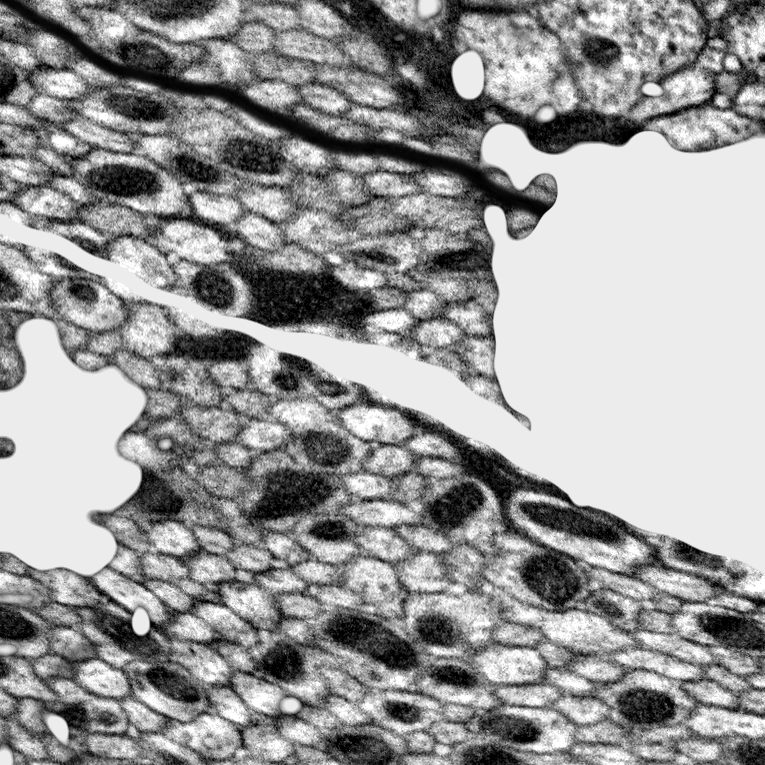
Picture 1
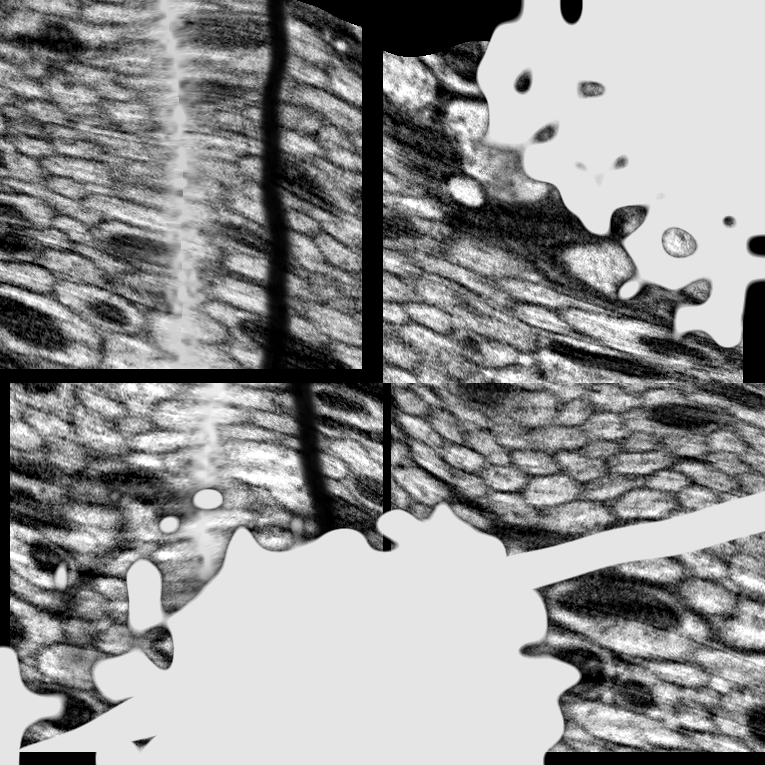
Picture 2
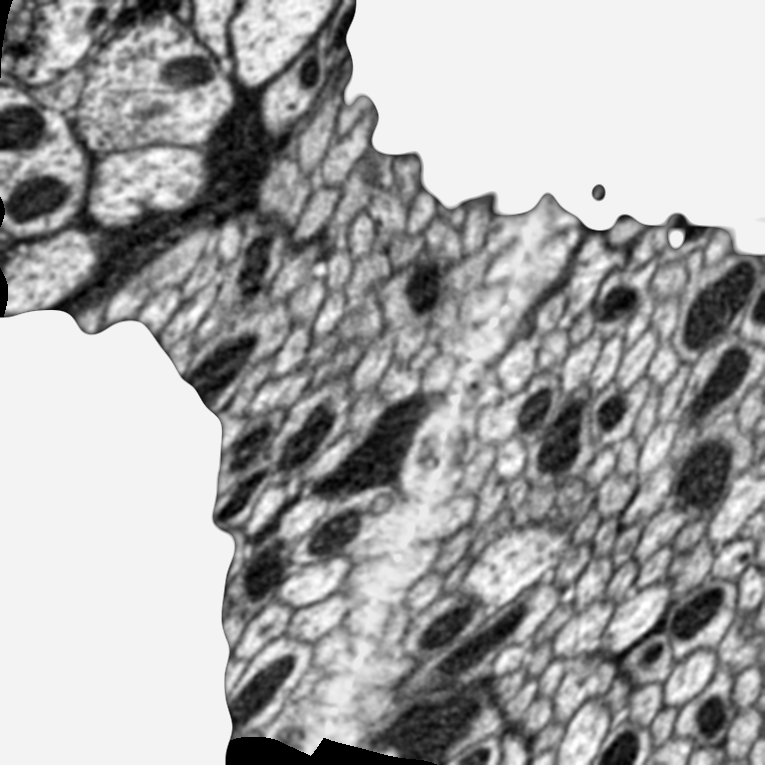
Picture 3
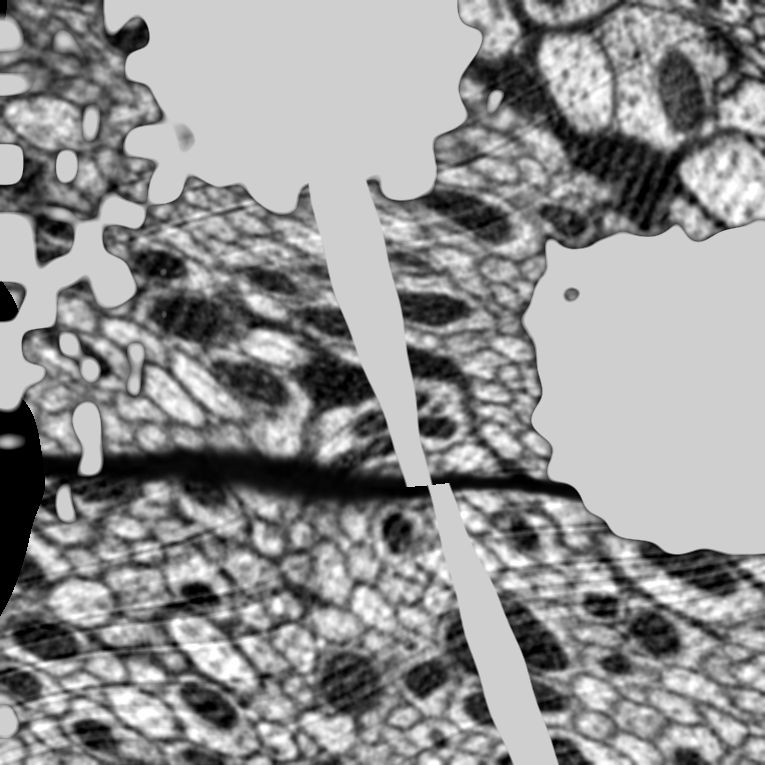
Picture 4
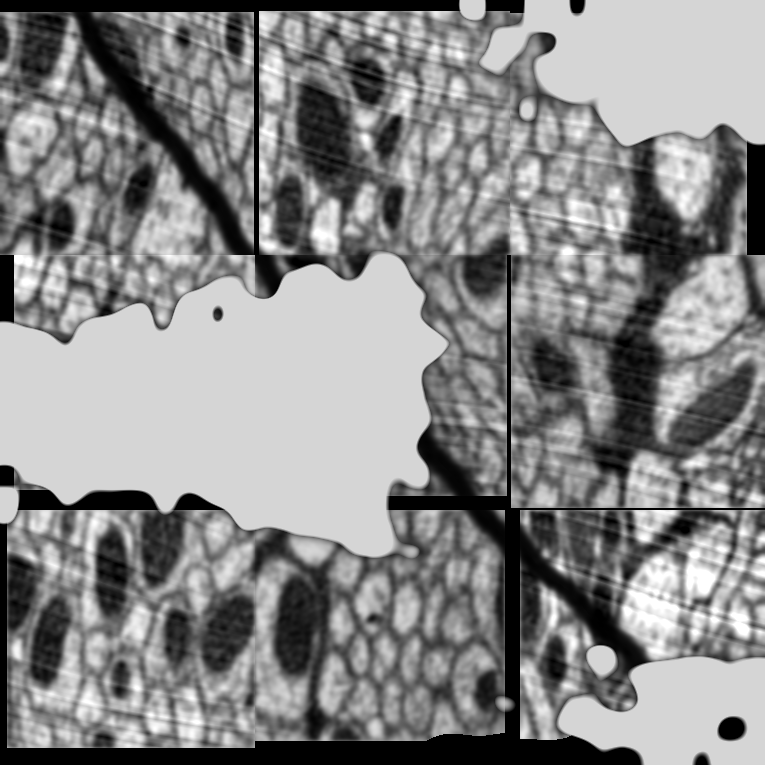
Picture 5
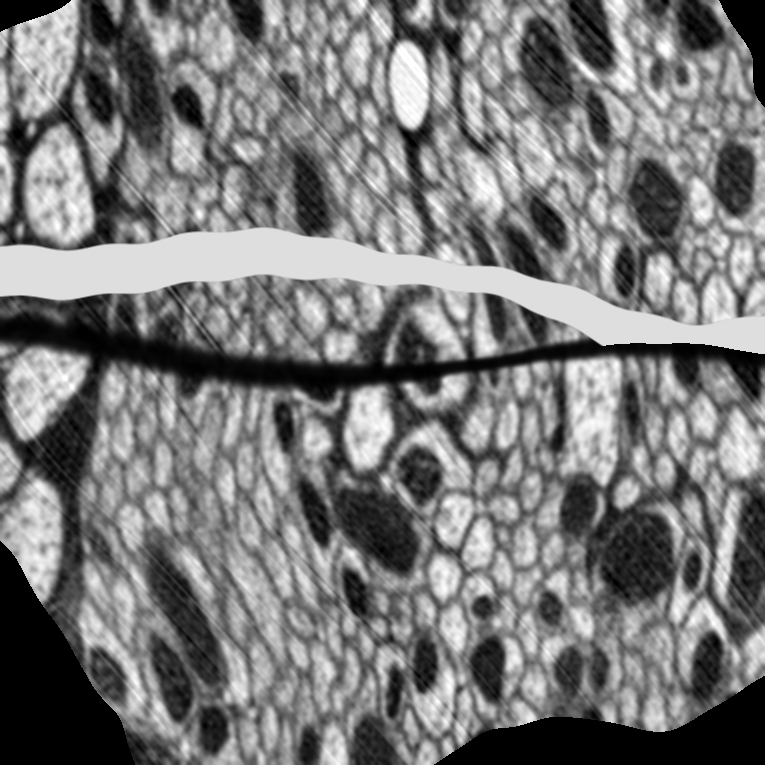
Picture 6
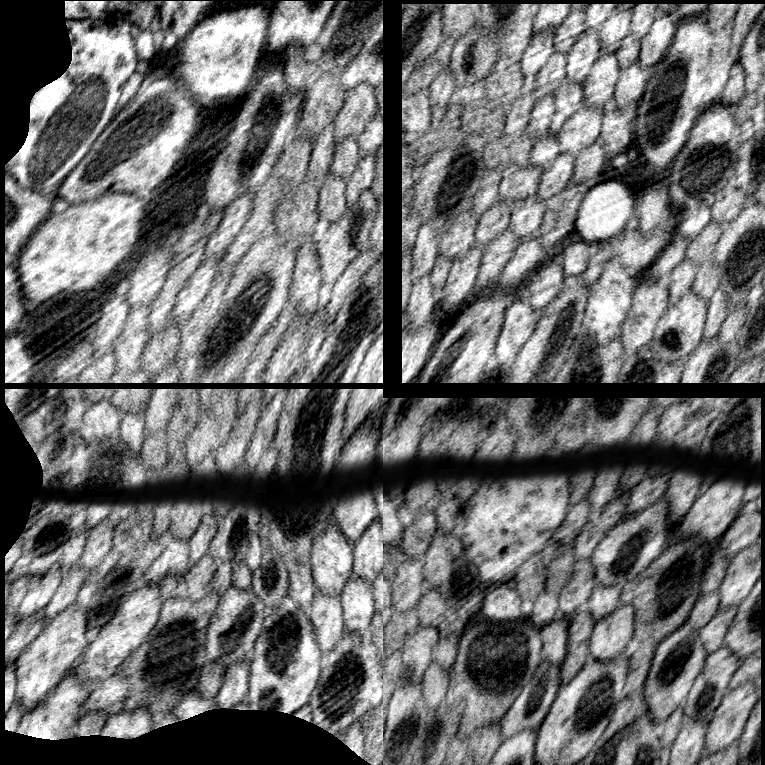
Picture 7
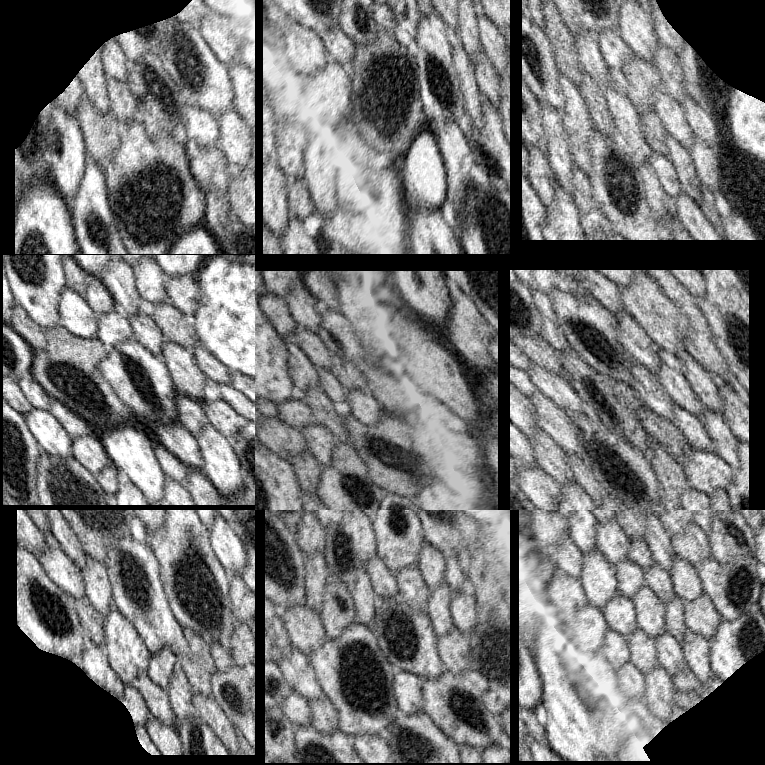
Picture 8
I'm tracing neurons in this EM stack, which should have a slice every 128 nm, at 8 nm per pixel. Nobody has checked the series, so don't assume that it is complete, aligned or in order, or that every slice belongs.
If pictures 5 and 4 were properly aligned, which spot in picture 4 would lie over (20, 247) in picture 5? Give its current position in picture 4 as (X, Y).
(195, 643)

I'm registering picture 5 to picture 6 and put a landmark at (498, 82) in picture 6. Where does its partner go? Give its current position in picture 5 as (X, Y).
(215, 531)

